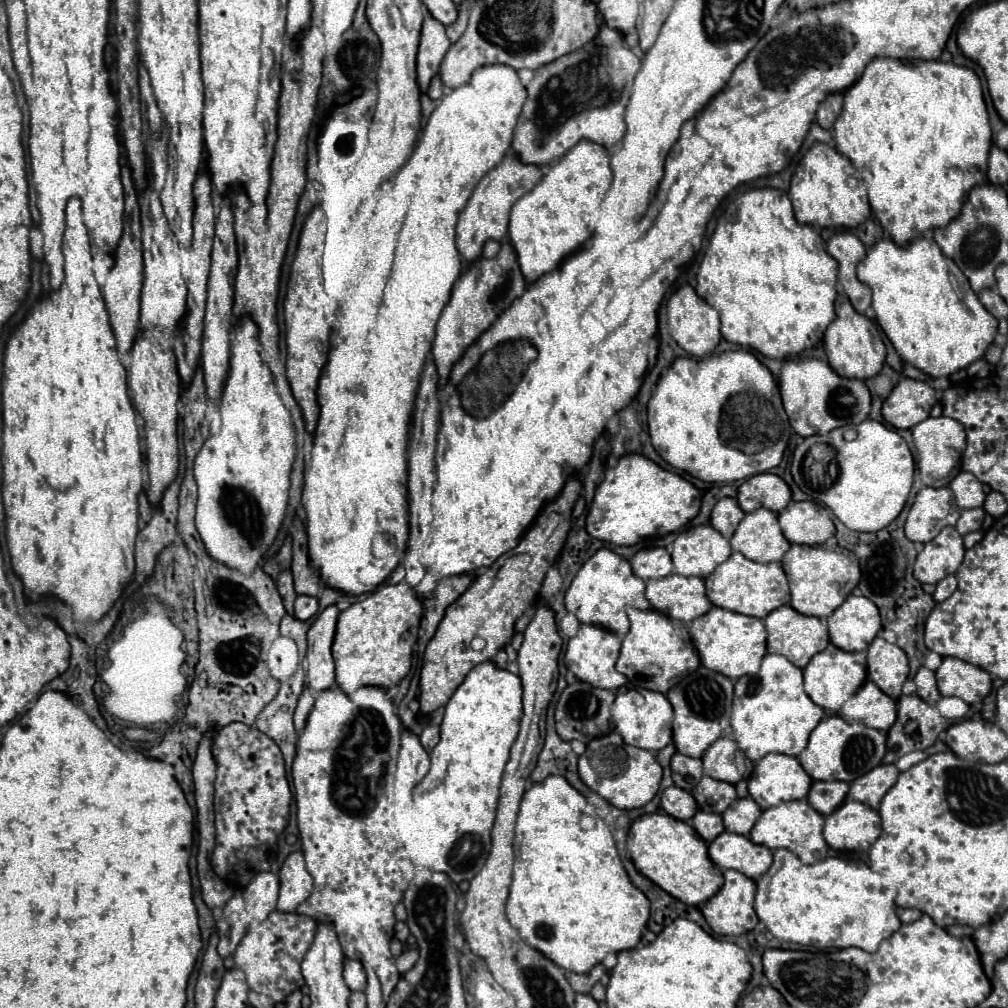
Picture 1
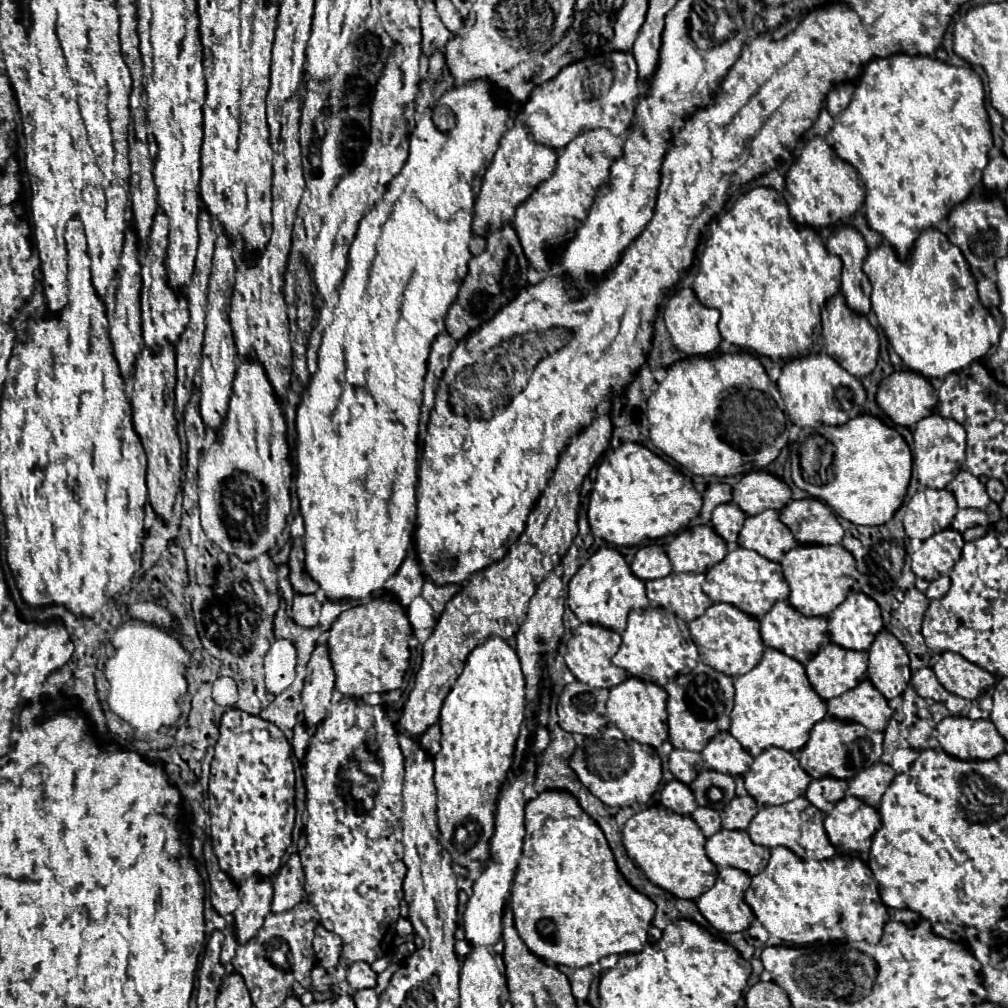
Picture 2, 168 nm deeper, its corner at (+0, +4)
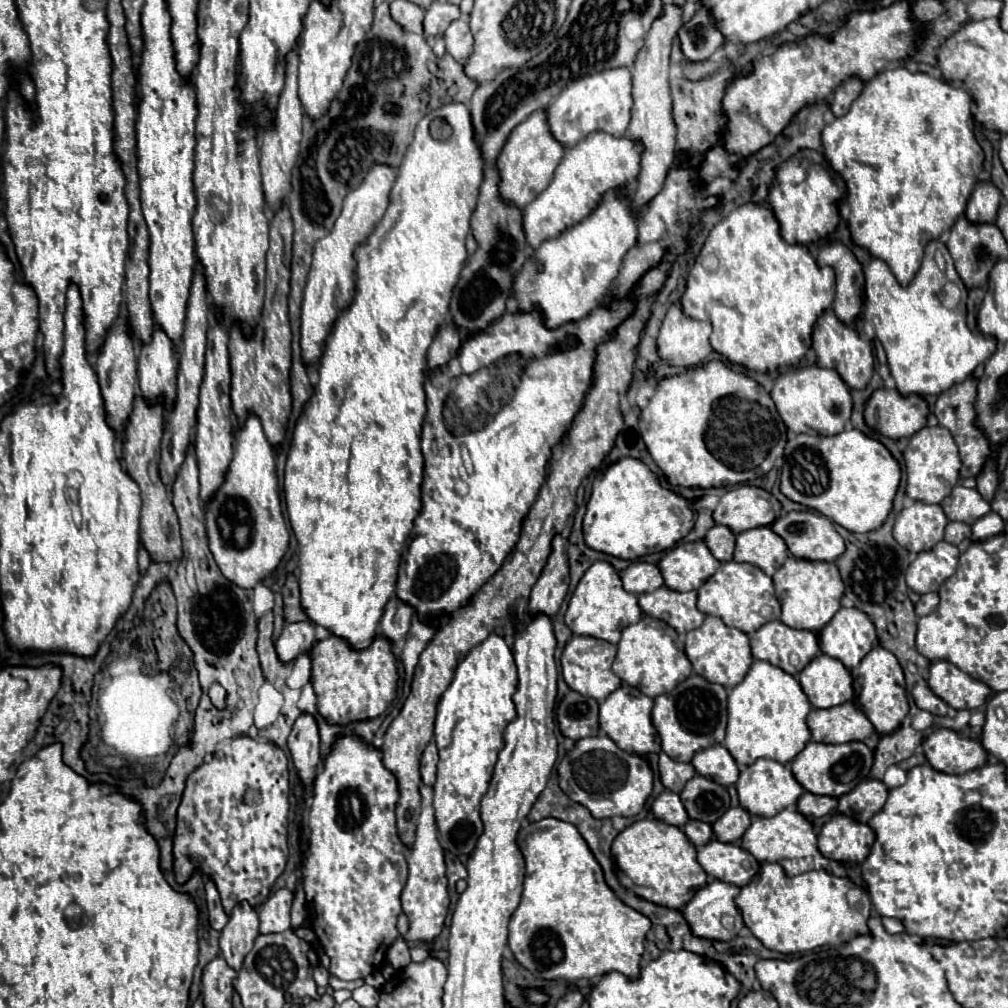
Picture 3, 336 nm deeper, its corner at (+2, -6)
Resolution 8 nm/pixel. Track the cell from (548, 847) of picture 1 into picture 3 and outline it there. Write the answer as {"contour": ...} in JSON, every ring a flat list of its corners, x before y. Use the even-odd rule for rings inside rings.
{"contour":[[554,817,540,819,518,833,518,847,526,859,526,877,520,905,512,913,508,925,508,945,514,951,516,961,538,979,558,979,566,983,592,979,610,971,620,971,626,977,638,977,644,939,652,923,646,915,622,903,606,885,602,867,594,859,576,825]]}

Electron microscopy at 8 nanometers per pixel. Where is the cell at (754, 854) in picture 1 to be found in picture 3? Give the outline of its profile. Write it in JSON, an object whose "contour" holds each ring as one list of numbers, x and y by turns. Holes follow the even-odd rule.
{"contour":[[712,839,708,845,698,849,698,863,714,879,738,887,748,885,760,869,760,863,746,849,718,839]]}

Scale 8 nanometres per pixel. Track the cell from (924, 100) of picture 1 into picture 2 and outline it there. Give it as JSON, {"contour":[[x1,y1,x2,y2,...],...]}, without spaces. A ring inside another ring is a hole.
{"contour":[[890,55,884,59,872,59,866,67,864,73,860,77,862,83,856,83,856,91,852,95,852,103,846,107,844,113,834,117,834,125,830,129,830,135,834,137,834,151,840,159,844,159,848,165,852,165,860,177,866,183,866,221,868,227,882,235,886,239,886,243,900,255,900,257,908,257,908,247,912,247,912,243,916,241,918,233,928,229,928,227,936,227,938,223,942,223,950,209,962,201,968,199,970,191,974,187,980,187,982,183,982,171,988,165,988,151,992,149,992,131,990,131,990,121,988,121,988,113,984,107,984,89,982,89,982,81,980,77,970,69,970,67,954,67,948,63,940,63,932,57,910,57,910,55]]}

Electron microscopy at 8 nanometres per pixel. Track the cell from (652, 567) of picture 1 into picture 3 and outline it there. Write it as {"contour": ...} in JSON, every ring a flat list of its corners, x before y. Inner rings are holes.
{"contour":[[648,561,630,563,628,569,622,571,622,581,624,581,624,589,634,595,648,593,664,585,660,569]]}

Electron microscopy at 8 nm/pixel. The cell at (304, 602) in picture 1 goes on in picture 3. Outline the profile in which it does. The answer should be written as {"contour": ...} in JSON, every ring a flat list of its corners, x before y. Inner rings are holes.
{"contour":[[300,621,300,623,288,623,276,641,278,657,280,661,290,661,298,657,302,651,308,651,314,643,314,623]]}

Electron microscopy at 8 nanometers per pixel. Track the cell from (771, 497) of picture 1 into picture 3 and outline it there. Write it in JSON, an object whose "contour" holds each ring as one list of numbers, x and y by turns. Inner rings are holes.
{"contour":[[740,485,730,489,714,509,714,521,734,529,734,533,770,525,782,511,780,501,752,485]]}

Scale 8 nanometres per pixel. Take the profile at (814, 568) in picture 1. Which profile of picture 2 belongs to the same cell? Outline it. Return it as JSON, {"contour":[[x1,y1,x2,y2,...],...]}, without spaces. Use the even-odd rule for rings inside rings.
{"contour":[[794,545,784,555,780,565,782,565,782,575,784,575,786,583,790,585,790,599,788,601,804,617,826,617,826,615,830,615,834,611,834,607,838,607,844,601,844,597,852,589,852,583,858,579,854,559,840,545]]}

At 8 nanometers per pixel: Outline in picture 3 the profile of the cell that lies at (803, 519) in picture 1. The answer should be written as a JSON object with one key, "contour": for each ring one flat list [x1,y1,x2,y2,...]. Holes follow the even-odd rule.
{"contour":[[790,511,786,513,786,517,778,517,770,529,774,529,774,533,778,533,790,553,798,559,812,559,812,561,836,561,838,555,844,553,844,539,838,535,838,531,834,529,834,523,818,513,812,511]]}

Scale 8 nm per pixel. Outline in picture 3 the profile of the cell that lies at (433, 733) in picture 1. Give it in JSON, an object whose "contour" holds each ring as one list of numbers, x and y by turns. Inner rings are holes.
{"contour":[[430,741,428,747,424,749,422,763,420,763,422,783,426,783,426,785,434,785,434,781,436,781,436,765,438,765,438,749,436,749,436,743]]}

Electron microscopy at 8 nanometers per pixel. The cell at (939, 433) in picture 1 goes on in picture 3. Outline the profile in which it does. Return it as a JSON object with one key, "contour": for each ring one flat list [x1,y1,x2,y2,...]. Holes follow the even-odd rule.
{"contour":[[924,427,914,437,910,437,910,445,904,451,906,459,906,475,908,487,906,493,914,501,922,503,940,503,944,497,950,495,950,489,960,481,960,455,958,447,952,439,952,433,946,427]]}

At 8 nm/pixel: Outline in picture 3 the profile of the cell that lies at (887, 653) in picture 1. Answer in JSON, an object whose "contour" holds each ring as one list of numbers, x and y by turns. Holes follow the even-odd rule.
{"contour":[[876,645,858,665,858,669,852,671,854,675,854,689,856,689,856,703,862,707,862,711,868,715,872,725,880,735,892,733,898,729,898,725,908,715,908,697,906,697,906,685,904,685,904,671,888,649,882,645]]}

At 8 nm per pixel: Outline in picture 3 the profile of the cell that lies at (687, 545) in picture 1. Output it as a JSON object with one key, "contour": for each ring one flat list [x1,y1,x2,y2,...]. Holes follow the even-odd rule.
{"contour":[[694,541,672,547,658,567,662,569,664,585,668,589,692,591,716,573,720,561,710,553,704,541]]}

